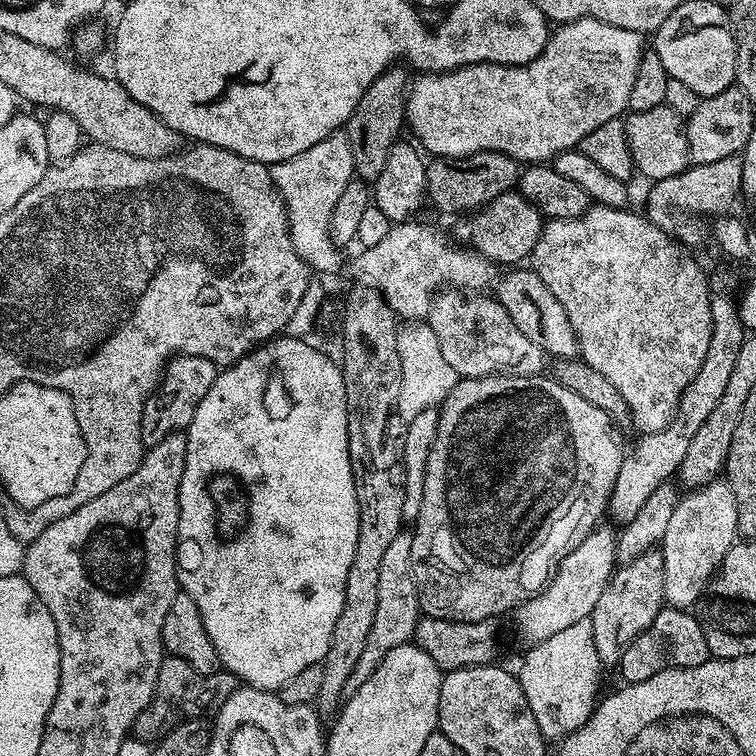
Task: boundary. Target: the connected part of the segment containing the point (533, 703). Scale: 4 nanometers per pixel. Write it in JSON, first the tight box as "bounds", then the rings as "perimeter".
{"bounds":[518,619,602,742],"perimeter":[[[591,619],[573,622],[567,630],[540,640],[527,649],[524,661],[520,664],[518,679],[522,686],[522,694],[526,694],[526,702],[530,702],[530,710],[534,710],[534,718],[542,730],[545,741],[559,742],[578,731],[592,717],[598,703],[600,692],[600,671],[602,665],[598,658],[598,649],[594,646],[594,626]]]}

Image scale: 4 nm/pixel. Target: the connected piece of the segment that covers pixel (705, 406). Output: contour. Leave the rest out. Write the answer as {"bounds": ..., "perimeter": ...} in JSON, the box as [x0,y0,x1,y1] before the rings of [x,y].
{"bounds":[609,279,746,525],"perimeter":[[[713,279],[710,284],[712,301],[710,302],[710,318],[712,319],[712,333],[710,334],[710,346],[706,349],[706,358],[702,358],[702,366],[698,374],[686,386],[682,398],[676,407],[676,414],[666,427],[657,432],[645,432],[639,437],[636,445],[627,449],[622,466],[618,470],[618,478],[612,487],[612,497],[609,500],[609,513],[613,513],[614,519],[619,525],[629,524],[637,516],[638,510],[646,503],[646,498],[658,490],[660,484],[667,484],[679,473],[682,466],[682,458],[686,458],[686,450],[690,450],[690,441],[694,434],[710,418],[710,410],[718,406],[723,391],[734,370],[734,361],[742,350],[742,342],[746,335],[746,329],[740,317],[737,297],[724,292],[724,284],[720,280]]]}

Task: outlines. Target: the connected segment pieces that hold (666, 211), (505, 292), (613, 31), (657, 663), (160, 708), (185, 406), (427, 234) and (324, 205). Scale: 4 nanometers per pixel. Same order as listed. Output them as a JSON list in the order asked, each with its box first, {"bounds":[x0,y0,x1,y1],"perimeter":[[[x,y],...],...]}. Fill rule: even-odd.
[{"bounds":[646,155,742,230],"perimeter":[[[739,155],[718,158],[718,162],[692,164],[670,178],[662,178],[651,185],[646,215],[652,223],[665,230],[680,220],[683,212],[719,218],[733,211],[732,203],[742,192],[742,159]]]},{"bounds":[494,266,577,361],"perimeter":[[[516,266],[499,277],[494,288],[495,299],[499,300],[502,307],[510,314],[510,322],[534,342],[534,346],[541,348],[549,357],[554,356],[557,361],[570,360],[577,355],[576,335],[570,326],[570,318],[566,310],[562,310],[562,304],[538,278],[538,274],[533,272],[531,267]]]},{"bounds":[406,20,646,166],"perimeter":[[[571,20],[568,24],[561,24],[549,35],[546,46],[538,58],[529,64],[510,66],[509,64],[465,64],[463,68],[455,68],[453,72],[426,72],[411,81],[406,92],[406,124],[417,136],[419,147],[429,157],[438,156],[469,156],[475,152],[501,152],[510,159],[523,162],[531,166],[541,162],[551,161],[560,152],[573,151],[590,130],[602,126],[602,122],[621,119],[629,111],[630,90],[634,86],[634,74],[638,74],[638,62],[643,58],[646,45],[645,37],[634,30],[622,30],[622,26],[610,26],[600,20]]]},{"bounds":[618,606,710,684],"perimeter":[[[665,606],[660,609],[658,618],[626,646],[626,654],[622,654],[618,671],[624,684],[646,682],[646,678],[654,678],[654,674],[662,674],[662,670],[671,668],[693,668],[702,666],[702,662],[710,659],[706,646],[706,634],[702,634],[700,621],[691,611]]]},{"bounds":[131,655,238,742],"perimeter":[[[165,655],[162,666],[158,670],[158,682],[146,710],[138,714],[132,724],[131,735],[137,740],[149,742],[160,741],[177,724],[186,720],[198,720],[207,717],[213,710],[220,707],[230,698],[232,691],[237,688],[238,681],[231,672],[211,672],[203,676],[190,666],[190,662],[182,662],[182,658]]]},{"bounds":[142,356,218,449],"perimeter":[[[174,356],[164,369],[164,379],[146,402],[142,414],[142,442],[145,449],[158,446],[171,432],[184,432],[198,410],[198,402],[206,398],[206,390],[214,386],[218,366],[201,356]]]},{"bounds":[346,220,498,322],"perimeter":[[[419,220],[393,223],[386,236],[372,248],[361,249],[356,260],[346,268],[361,287],[375,288],[401,319],[414,322],[425,319],[432,305],[432,297],[443,288],[463,292],[482,292],[489,289],[498,278],[495,264],[486,257],[467,247],[455,244],[436,229],[418,222]]]},{"bounds":[271,131,354,274],"perimeter":[[[343,131],[329,132],[314,142],[310,150],[302,150],[302,154],[294,154],[294,158],[271,165],[272,181],[276,183],[276,189],[284,199],[284,208],[288,211],[292,245],[313,273],[324,274],[327,268],[341,271],[341,249],[330,238],[330,214],[334,212],[338,198],[342,198],[342,190],[346,190],[354,178],[353,166],[350,142]]]}]

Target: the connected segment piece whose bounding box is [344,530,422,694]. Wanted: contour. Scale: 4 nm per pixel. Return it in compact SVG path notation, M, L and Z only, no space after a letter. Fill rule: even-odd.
M401 530L390 542L386 554L382 557L382 570L378 577L378 610L374 613L374 626L370 626L370 638L366 638L366 650L362 650L362 658L358 658L358 666L354 666L354 674L344 687L345 693L351 694L374 674L374 670L394 650L394 646L409 643L416 635L416 623L422 618L420 599L412 573L412 534Z

